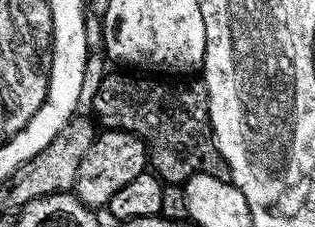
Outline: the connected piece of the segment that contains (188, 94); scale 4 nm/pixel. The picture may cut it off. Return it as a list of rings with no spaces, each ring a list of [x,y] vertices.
[[[106,72],[91,106],[94,118],[105,129],[122,129],[145,140],[149,153],[148,168],[162,182],[180,185],[197,173],[229,177],[229,165],[217,150],[209,118],[209,92],[204,80],[172,85],[169,81],[148,81],[148,76],[128,77],[125,73]]]

